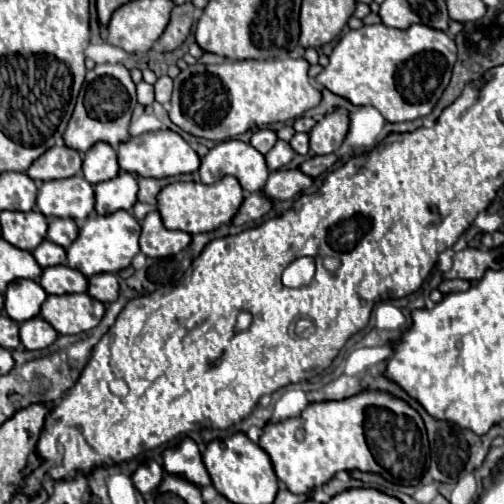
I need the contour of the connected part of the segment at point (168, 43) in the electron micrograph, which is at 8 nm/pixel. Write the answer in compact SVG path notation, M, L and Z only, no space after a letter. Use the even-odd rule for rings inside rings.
M192 2L174 6L170 24L168 24L166 32L160 38L160 44L164 46L164 50L180 46L184 42L184 38L190 34L192 24L194 24L194 6L192 6Z

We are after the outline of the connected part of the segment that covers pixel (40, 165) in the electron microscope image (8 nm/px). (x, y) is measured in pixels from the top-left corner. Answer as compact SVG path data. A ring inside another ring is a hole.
M54 146L46 154L42 154L26 172L32 180L48 182L48 180L62 180L72 178L80 174L82 170L82 156L80 152L66 148L66 146Z

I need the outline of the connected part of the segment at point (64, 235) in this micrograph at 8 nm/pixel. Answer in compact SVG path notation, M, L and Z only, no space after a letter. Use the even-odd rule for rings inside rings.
M52 218L50 226L48 226L48 240L58 246L68 248L68 242L72 242L72 238L76 238L76 230L80 230L80 228L70 218Z

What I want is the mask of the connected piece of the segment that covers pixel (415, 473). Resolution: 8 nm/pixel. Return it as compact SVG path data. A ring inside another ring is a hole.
M360 392L358 396L352 396L352 398L346 398L346 400L340 400L340 402L308 404L306 410L300 414L300 418L290 418L290 420L278 422L278 424L266 424L264 434L260 436L260 442L258 442L258 444L260 444L260 448L266 450L266 454L270 456L278 480L284 482L286 488L288 488L292 494L308 494L308 492L312 492L314 488L324 486L328 480L332 480L332 478L334 478L338 472L342 472L342 470L346 470L346 472L352 472L352 470L372 472L372 474L380 474L384 480L394 482L394 484L414 484L414 486L416 486L416 484L420 484L420 480L422 480L424 474L426 474L428 454L430 454L428 438L426 438L426 428L424 428L424 422L422 422L422 418L420 418L420 414L418 414L414 408L410 408L404 400L396 400L396 398L392 398L390 394L384 394L384 392Z

